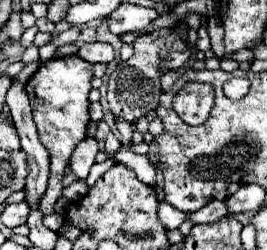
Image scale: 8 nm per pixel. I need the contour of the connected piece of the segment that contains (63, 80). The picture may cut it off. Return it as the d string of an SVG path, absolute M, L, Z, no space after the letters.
M70 55L70 57L56 57L42 63L26 83L26 93L30 95L30 103L32 103L32 119L36 123L42 145L50 153L50 179L40 203L40 211L44 215L54 213L56 201L64 189L62 177L66 167L70 165L70 157L76 145L82 139L86 139L86 129L90 123L90 111L88 111L90 107L88 93L92 89L90 79L92 79L92 63L84 61L78 55Z

